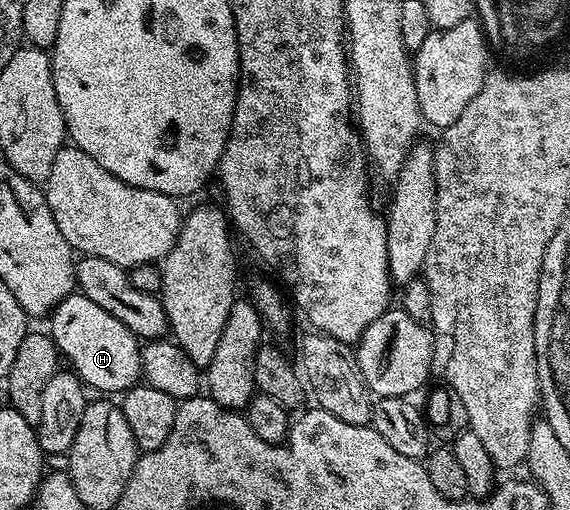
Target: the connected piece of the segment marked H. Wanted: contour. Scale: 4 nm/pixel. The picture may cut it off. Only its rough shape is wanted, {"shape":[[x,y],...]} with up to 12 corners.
{"shape":[[82,294],[50,313],[51,339],[88,389],[140,383],[140,341]]}

